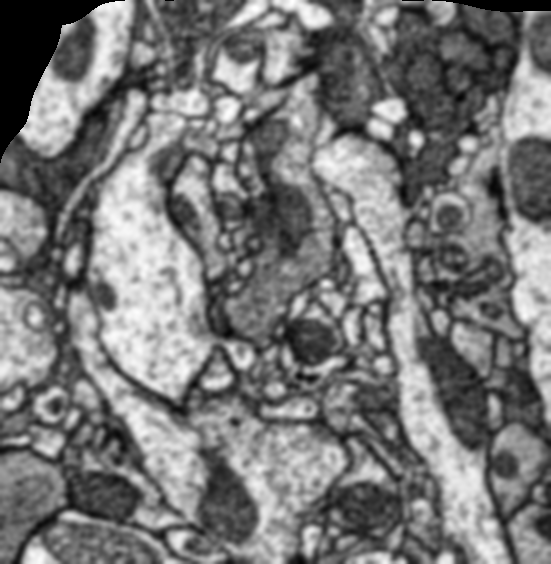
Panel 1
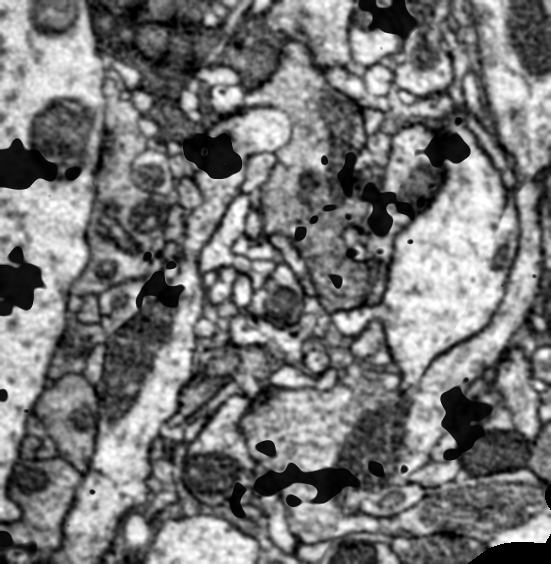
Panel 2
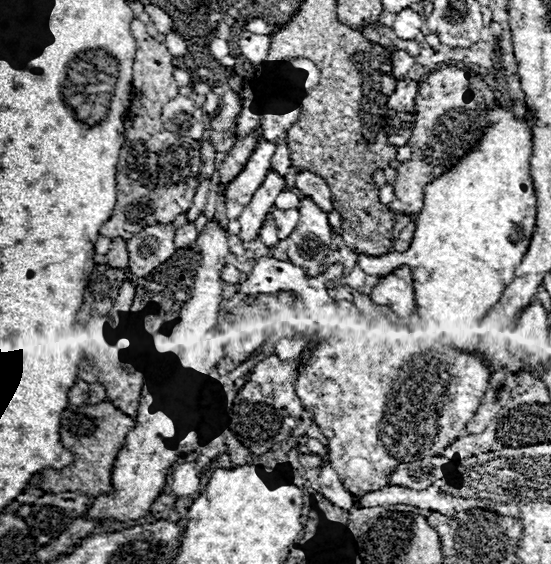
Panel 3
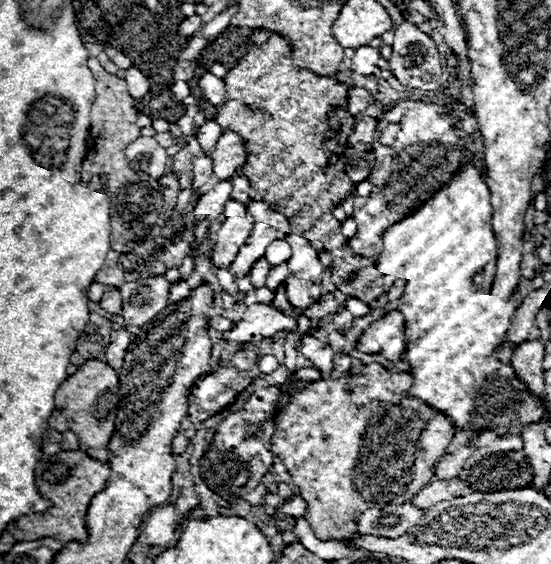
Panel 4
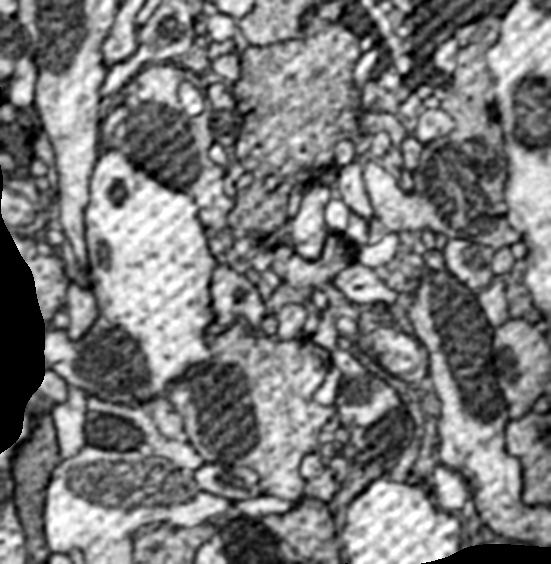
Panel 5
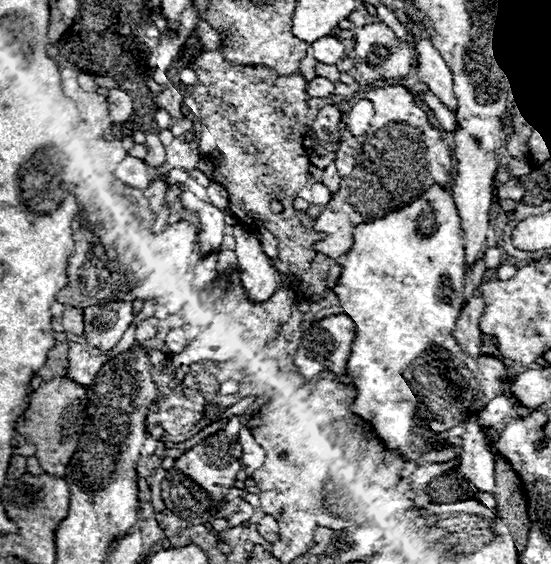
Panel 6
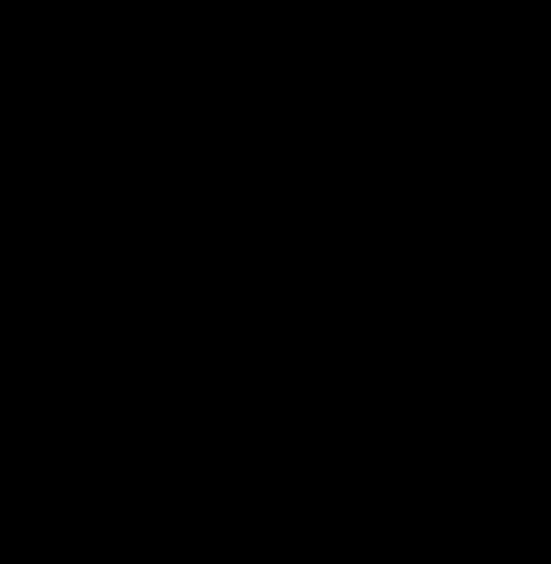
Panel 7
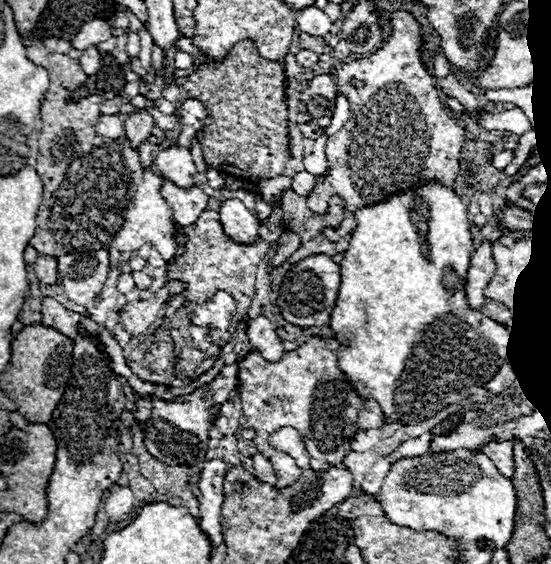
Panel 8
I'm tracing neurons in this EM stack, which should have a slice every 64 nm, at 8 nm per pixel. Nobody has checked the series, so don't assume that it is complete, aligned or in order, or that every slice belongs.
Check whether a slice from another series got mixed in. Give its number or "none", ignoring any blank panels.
none

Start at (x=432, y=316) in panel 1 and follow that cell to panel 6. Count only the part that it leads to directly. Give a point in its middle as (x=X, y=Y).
(x=145, y=330)

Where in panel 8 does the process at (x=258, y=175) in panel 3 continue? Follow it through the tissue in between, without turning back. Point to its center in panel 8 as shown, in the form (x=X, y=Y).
(x=96, y=198)

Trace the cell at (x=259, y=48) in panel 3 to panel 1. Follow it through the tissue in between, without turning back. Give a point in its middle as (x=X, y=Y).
(x=375, y=126)

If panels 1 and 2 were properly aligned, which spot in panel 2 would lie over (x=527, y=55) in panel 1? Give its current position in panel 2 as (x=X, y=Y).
(x=82, y=11)

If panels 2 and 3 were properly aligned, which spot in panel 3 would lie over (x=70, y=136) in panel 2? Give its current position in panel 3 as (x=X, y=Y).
(x=100, y=80)

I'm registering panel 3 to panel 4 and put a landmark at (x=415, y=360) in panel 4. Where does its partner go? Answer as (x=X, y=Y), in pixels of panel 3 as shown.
(x=421, y=316)

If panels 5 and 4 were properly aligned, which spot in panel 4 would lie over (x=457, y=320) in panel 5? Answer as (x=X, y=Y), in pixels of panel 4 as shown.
(x=155, y=359)

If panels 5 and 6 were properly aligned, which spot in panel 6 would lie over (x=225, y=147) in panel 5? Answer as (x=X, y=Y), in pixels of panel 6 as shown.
(x=323, y=170)

